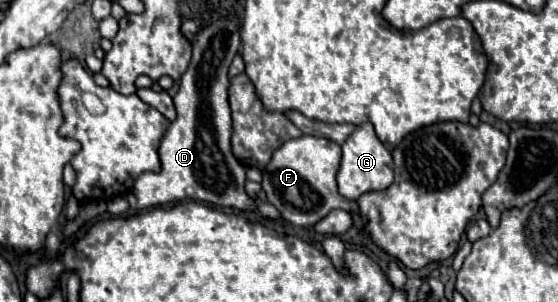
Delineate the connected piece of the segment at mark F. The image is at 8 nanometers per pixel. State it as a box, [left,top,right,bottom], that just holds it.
[263,135,361,227]

